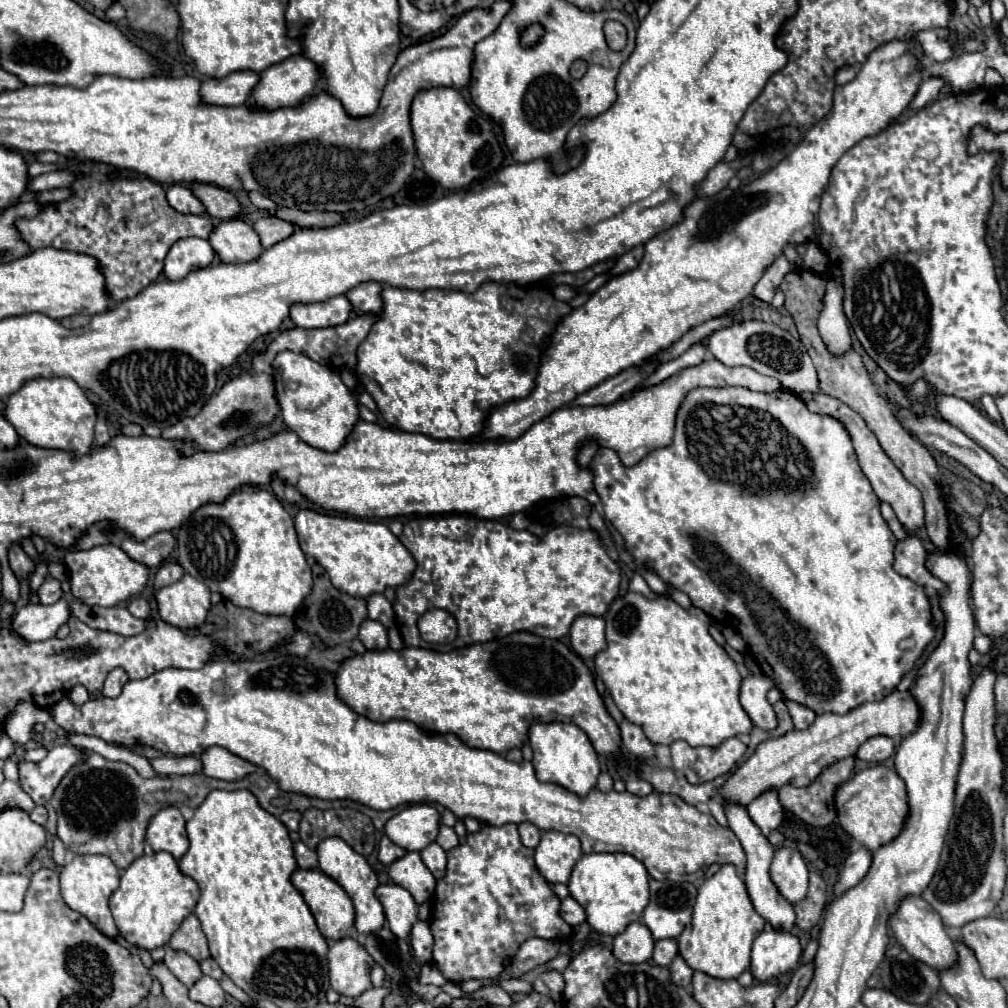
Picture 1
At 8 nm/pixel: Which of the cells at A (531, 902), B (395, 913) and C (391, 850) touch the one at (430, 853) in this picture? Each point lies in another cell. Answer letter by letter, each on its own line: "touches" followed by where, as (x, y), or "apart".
A: touches (446, 868)
B: apart
C: apart

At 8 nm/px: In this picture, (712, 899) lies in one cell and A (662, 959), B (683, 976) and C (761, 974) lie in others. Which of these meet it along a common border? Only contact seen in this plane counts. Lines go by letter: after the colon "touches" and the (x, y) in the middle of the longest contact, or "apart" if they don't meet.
A: touches (677, 947)
B: touches (686, 962)
C: touches (751, 946)

